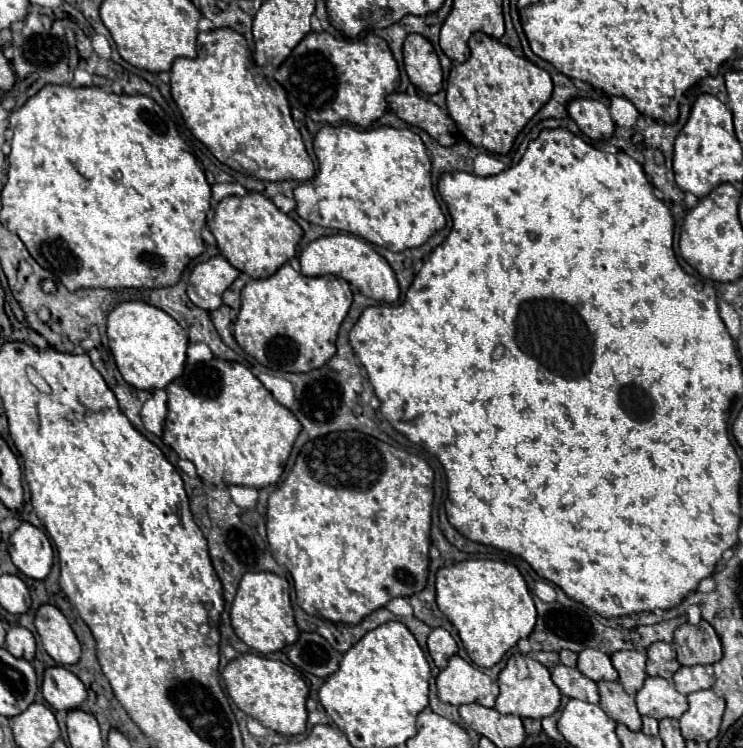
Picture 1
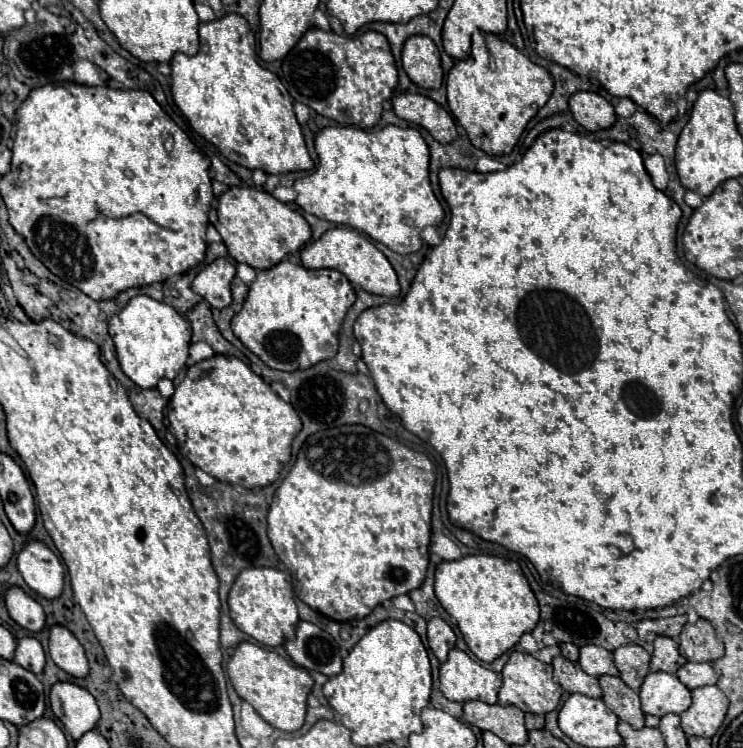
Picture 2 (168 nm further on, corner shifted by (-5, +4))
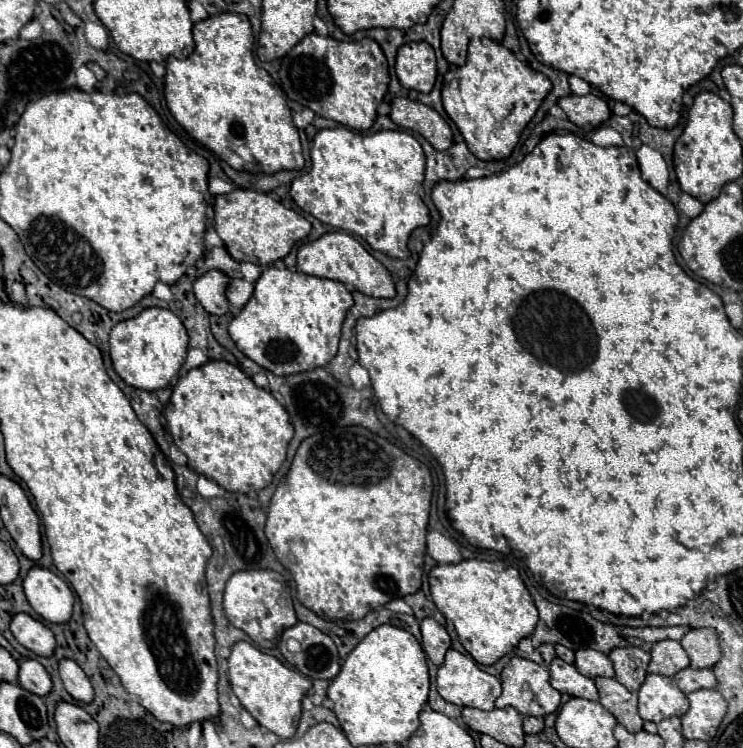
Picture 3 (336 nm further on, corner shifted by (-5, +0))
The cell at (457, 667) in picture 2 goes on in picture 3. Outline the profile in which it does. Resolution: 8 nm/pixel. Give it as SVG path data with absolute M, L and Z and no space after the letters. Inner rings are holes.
M449 650L447 656L445 656L445 662L439 666L439 672L437 672L437 692L451 704L457 704L457 706L473 706L473 708L479 708L479 710L493 710L495 708L495 700L499 698L501 694L501 682L483 672L473 658L457 652L457 650Z

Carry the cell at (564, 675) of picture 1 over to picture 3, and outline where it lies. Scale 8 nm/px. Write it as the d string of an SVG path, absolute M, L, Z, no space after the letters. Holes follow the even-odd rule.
M555 658L549 668L551 674L551 686L563 694L579 696L587 700L599 700L595 682L587 676L583 676L573 664L563 662L561 658Z

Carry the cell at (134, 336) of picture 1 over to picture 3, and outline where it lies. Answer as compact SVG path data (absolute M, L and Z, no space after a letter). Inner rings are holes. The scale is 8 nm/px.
M151 306L137 314L135 318L115 324L109 334L109 344L115 372L129 386L153 392L167 388L171 380L179 374L187 356L189 336L183 322L171 310Z

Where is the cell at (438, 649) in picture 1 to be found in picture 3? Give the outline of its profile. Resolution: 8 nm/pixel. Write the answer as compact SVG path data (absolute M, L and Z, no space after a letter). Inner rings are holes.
M433 618L421 620L421 636L423 636L423 650L427 658L435 664L441 666L445 660L447 650L451 648L451 638L447 630Z

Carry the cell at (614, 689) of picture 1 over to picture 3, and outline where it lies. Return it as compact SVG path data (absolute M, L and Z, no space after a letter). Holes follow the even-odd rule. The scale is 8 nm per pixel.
M595 678L599 690L599 702L623 724L629 732L639 732L643 720L637 712L637 694L629 692L615 678Z

